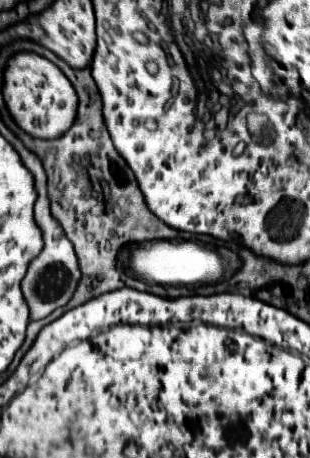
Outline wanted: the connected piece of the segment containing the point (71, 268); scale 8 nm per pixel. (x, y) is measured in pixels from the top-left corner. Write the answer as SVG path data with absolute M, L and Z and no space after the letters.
M23 144L17 146L17 154L21 156L21 162L29 168L29 172L35 178L35 188L37 188L35 220L37 220L37 226L41 228L43 242L45 242L41 254L31 260L29 270L27 270L25 278L21 280L21 292L23 292L23 298L25 298L27 306L29 306L29 310L31 310L29 320L41 320L41 318L49 316L55 308L65 306L69 302L69 298L73 296L73 292L77 288L81 272L79 272L79 266L77 266L77 256L75 256L73 244L65 238L65 232L61 230L57 220L51 216L49 198L47 198L47 178L45 178L45 170L41 166L41 160L33 152L23 148Z

